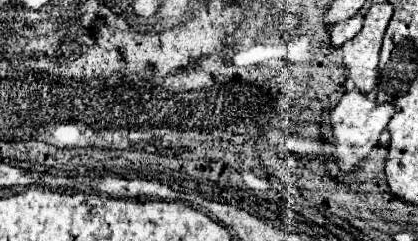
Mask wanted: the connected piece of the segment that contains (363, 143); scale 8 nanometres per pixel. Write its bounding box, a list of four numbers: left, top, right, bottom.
[331,87,395,171]

